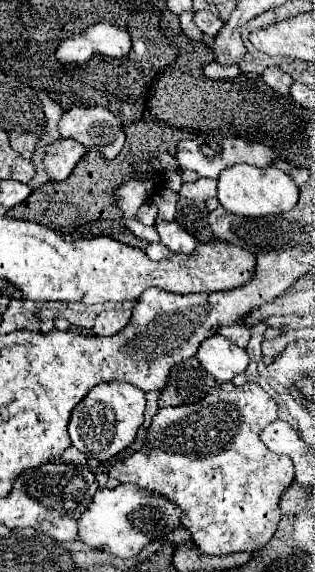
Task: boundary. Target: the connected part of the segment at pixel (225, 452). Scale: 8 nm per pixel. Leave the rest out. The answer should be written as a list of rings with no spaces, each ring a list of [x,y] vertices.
[[[226,382],[226,384],[218,384],[216,388],[212,388],[202,400],[198,400],[198,404],[184,404],[184,406],[178,406],[178,408],[160,408],[158,414],[154,416],[150,428],[148,428],[148,438],[146,438],[146,444],[142,446],[142,450],[138,450],[136,454],[132,454],[130,458],[124,458],[120,462],[114,464],[114,468],[110,470],[110,478],[116,478],[120,480],[122,484],[136,484],[138,488],[144,488],[144,490],[150,490],[150,492],[156,492],[160,496],[166,496],[168,500],[172,500],[174,504],[180,506],[182,510],[182,526],[186,530],[190,530],[192,534],[192,540],[196,542],[196,546],[204,552],[204,554],[216,554],[216,556],[222,556],[222,554],[232,554],[232,552],[244,552],[244,550],[250,550],[250,552],[256,552],[260,550],[274,534],[276,530],[276,524],[280,520],[280,496],[284,494],[284,490],[292,484],[294,480],[294,462],[290,460],[290,456],[284,456],[284,454],[274,454],[270,452],[262,440],[260,440],[260,430],[268,424],[268,422],[274,422],[278,420],[278,406],[276,402],[270,398],[270,394],[266,394],[258,384],[254,382],[246,382],[244,386],[234,386],[232,382]]]

